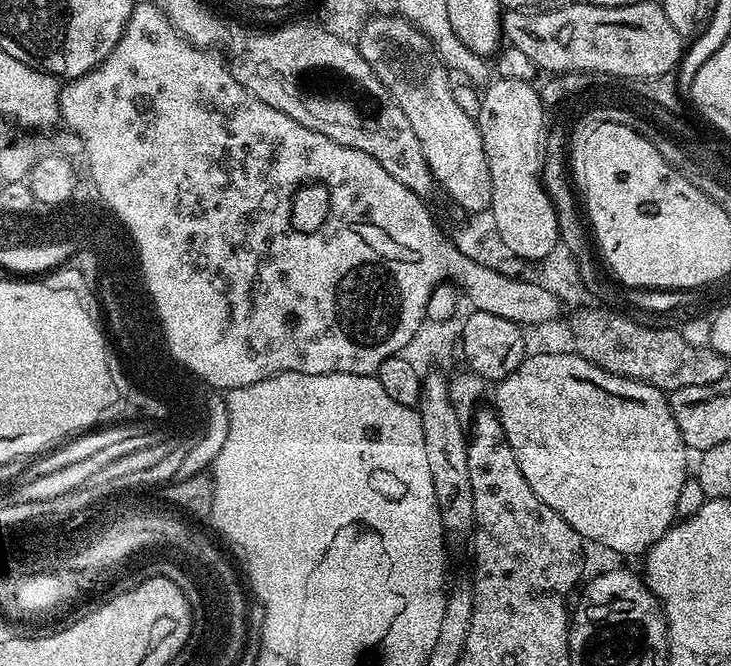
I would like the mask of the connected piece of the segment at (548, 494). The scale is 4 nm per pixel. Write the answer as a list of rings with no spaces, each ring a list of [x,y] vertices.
[[[541,350],[536,354],[537,356],[525,355],[524,359],[520,361],[520,365],[495,385],[494,411],[500,425],[502,439],[516,459],[522,478],[526,480],[532,493],[543,502],[544,507],[561,516],[587,543],[589,540],[592,544],[601,544],[602,547],[609,548],[610,551],[617,552],[620,556],[643,557],[648,549],[657,540],[663,538],[669,528],[673,527],[674,521],[677,519],[678,498],[682,494],[685,479],[690,472],[689,453],[685,449],[682,434],[674,422],[669,397],[653,385],[608,373],[578,356],[548,353]]]

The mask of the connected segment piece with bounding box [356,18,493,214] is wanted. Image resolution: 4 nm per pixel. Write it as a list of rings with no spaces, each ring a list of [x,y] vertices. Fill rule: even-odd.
[[[376,18],[374,22],[371,22],[371,25],[366,29],[365,32],[357,33],[356,36],[356,45],[359,50],[359,53],[362,54],[362,58],[366,59],[366,64],[370,66],[371,72],[375,74],[375,77],[378,78],[378,82],[384,91],[387,92],[387,95],[394,98],[394,102],[398,105],[399,109],[402,110],[403,114],[406,115],[406,118],[409,119],[410,128],[414,132],[415,138],[418,140],[418,144],[422,147],[422,154],[425,162],[427,162],[428,169],[431,170],[432,180],[435,183],[439,183],[441,188],[465,211],[465,213],[471,214],[478,211],[490,210],[492,207],[492,194],[493,188],[492,183],[490,182],[490,170],[489,163],[486,162],[485,150],[482,146],[482,136],[481,130],[476,124],[475,117],[470,113],[466,112],[463,108],[463,103],[458,100],[457,102],[452,102],[454,96],[450,96],[450,90],[448,90],[448,80],[446,80],[446,72],[444,68],[440,66],[440,62],[436,60],[432,48],[426,39],[425,33],[421,29],[417,28],[415,25],[408,26],[404,24],[402,20],[398,18]]]

